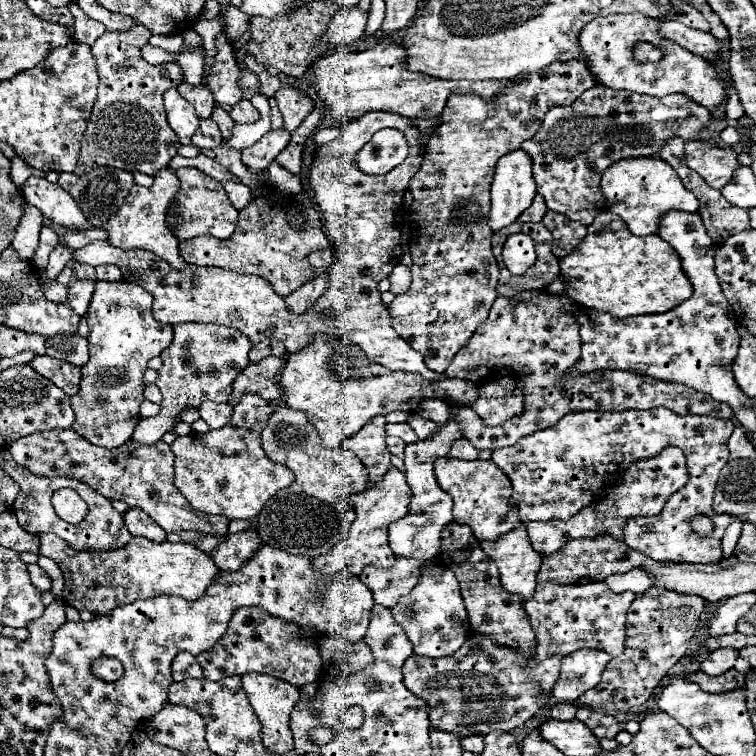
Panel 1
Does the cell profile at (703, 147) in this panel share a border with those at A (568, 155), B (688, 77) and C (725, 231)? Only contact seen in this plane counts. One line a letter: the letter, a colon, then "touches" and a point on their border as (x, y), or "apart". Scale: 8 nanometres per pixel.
A: touches (693, 139)
B: apart
C: touches (705, 181)

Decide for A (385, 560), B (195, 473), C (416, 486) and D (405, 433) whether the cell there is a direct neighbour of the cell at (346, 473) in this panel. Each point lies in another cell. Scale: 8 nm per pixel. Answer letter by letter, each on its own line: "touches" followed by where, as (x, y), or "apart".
A: touches (350, 524)
B: touches (275, 462)
C: apart
D: apart

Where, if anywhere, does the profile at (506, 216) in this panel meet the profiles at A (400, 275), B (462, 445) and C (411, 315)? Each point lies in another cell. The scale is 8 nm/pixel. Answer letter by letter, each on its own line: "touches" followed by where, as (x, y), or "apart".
A: apart
B: apart
C: touches (490, 186)

